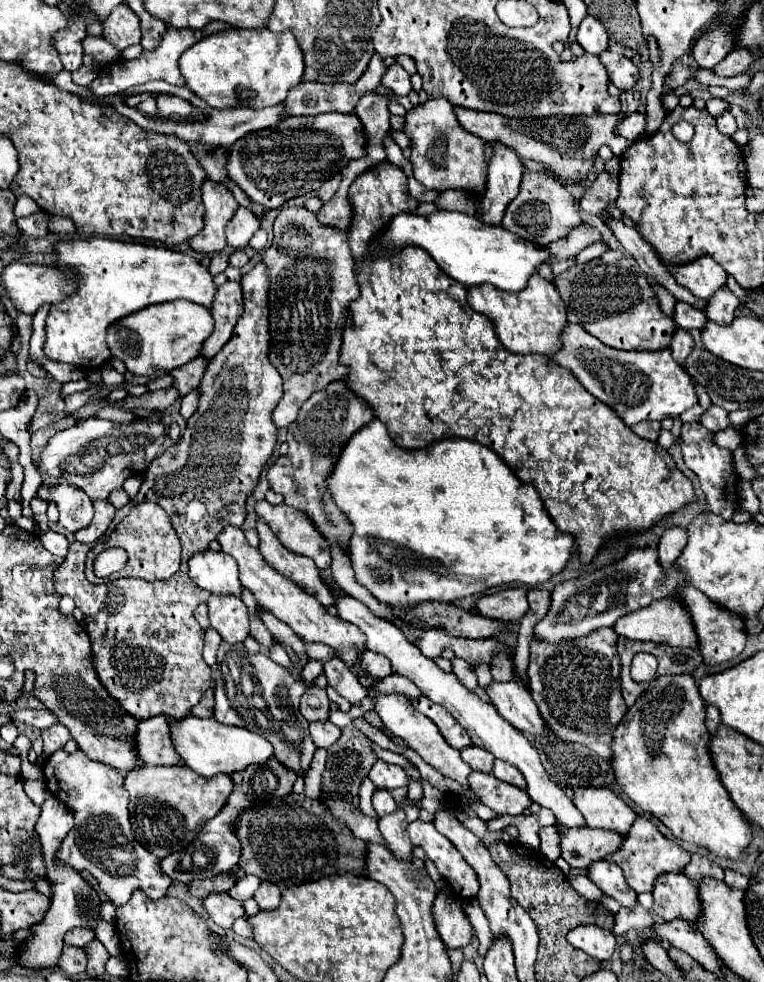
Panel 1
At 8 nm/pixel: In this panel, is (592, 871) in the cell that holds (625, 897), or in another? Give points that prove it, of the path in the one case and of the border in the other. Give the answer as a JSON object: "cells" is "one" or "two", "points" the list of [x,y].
{"cells":"one","points":[[622,897]]}

